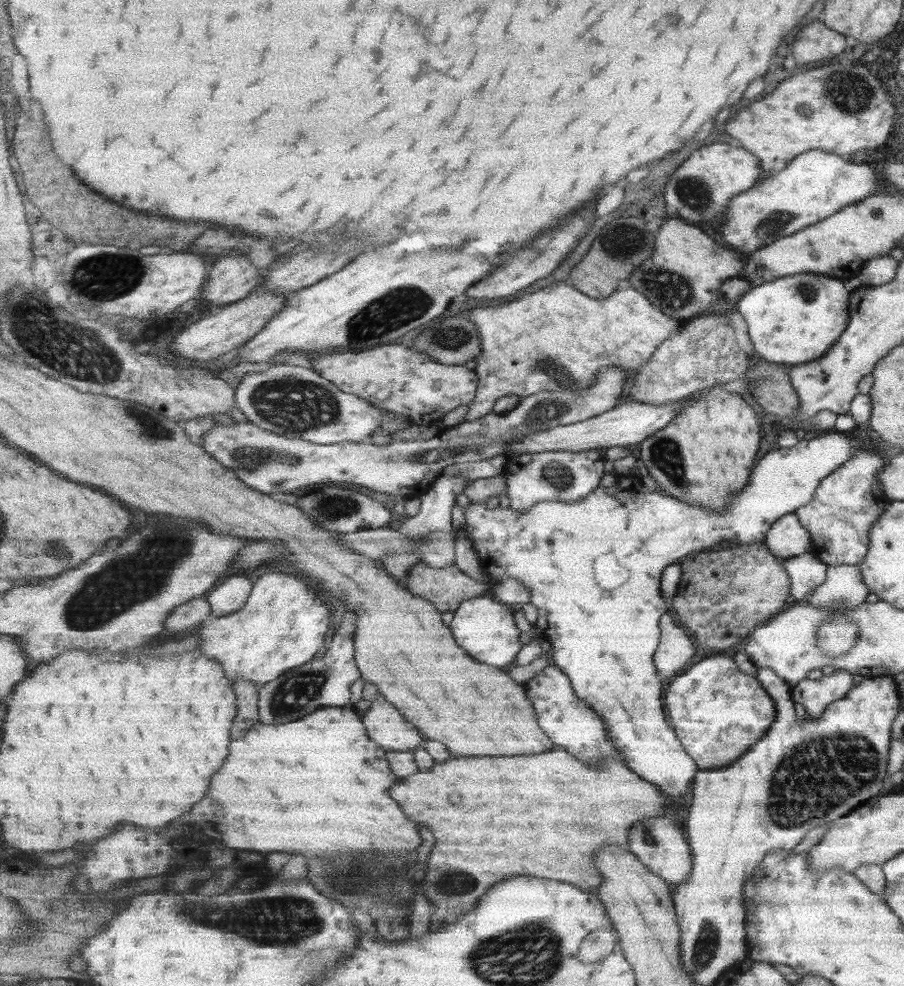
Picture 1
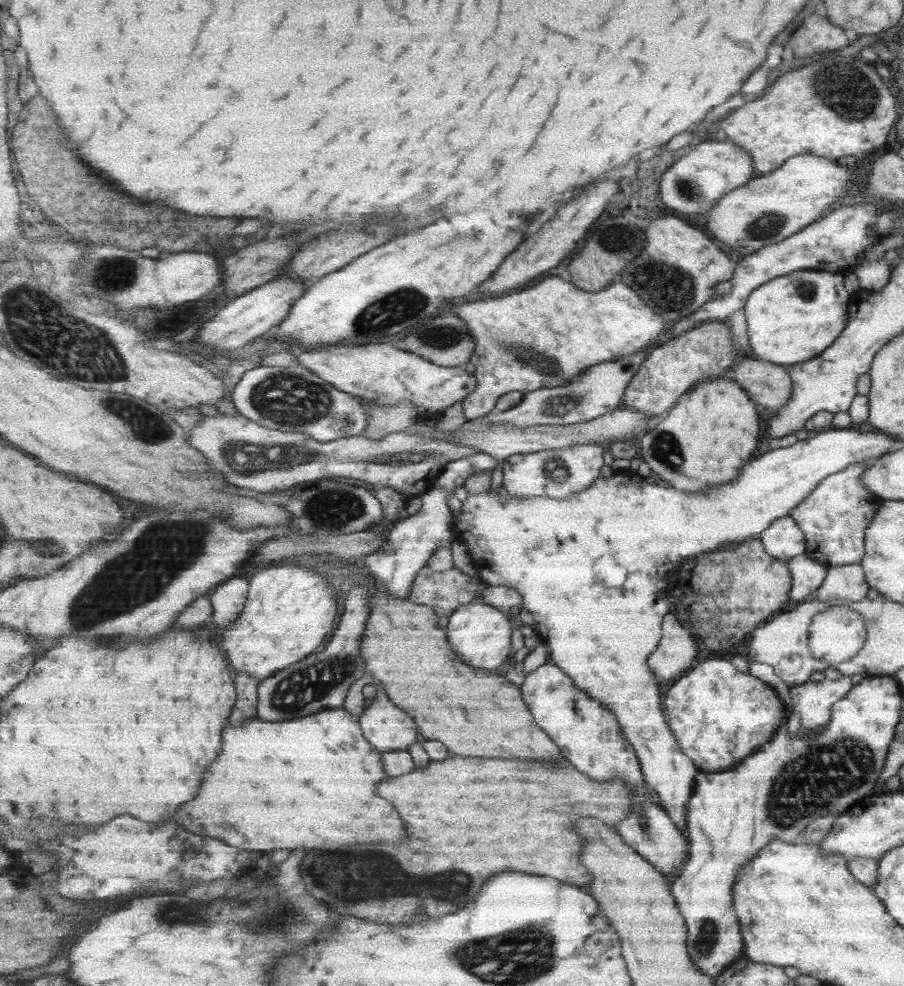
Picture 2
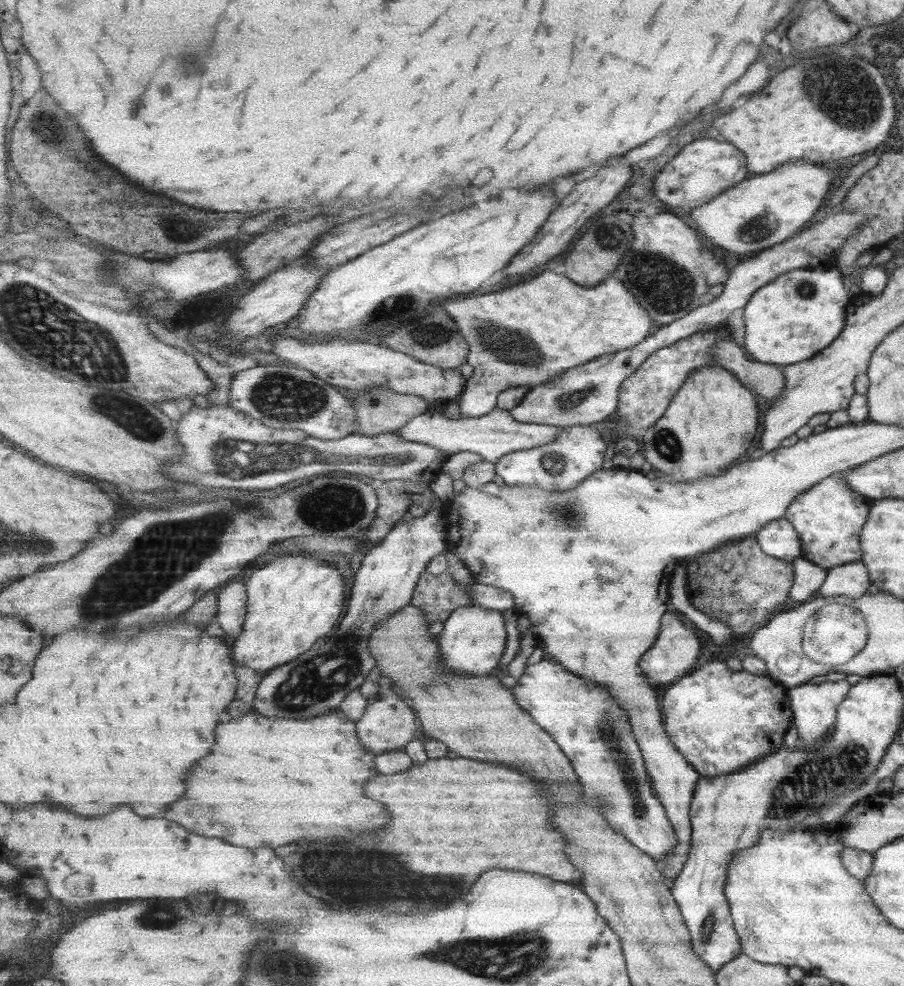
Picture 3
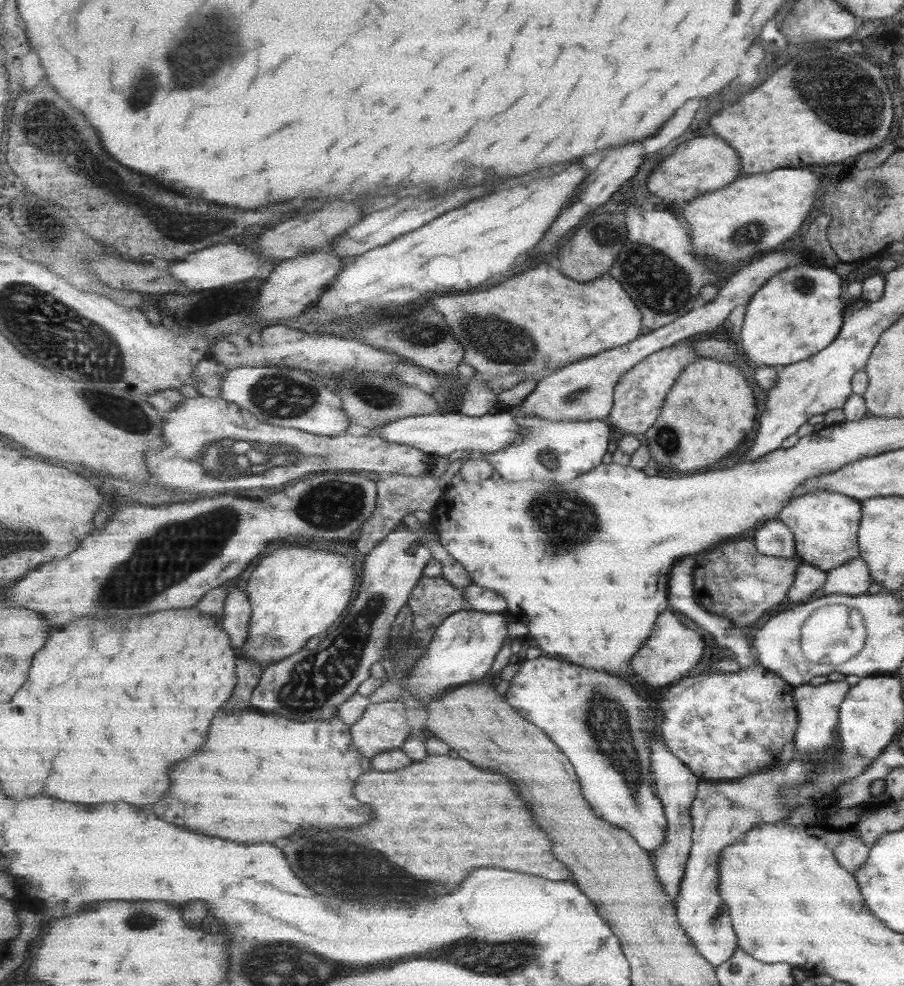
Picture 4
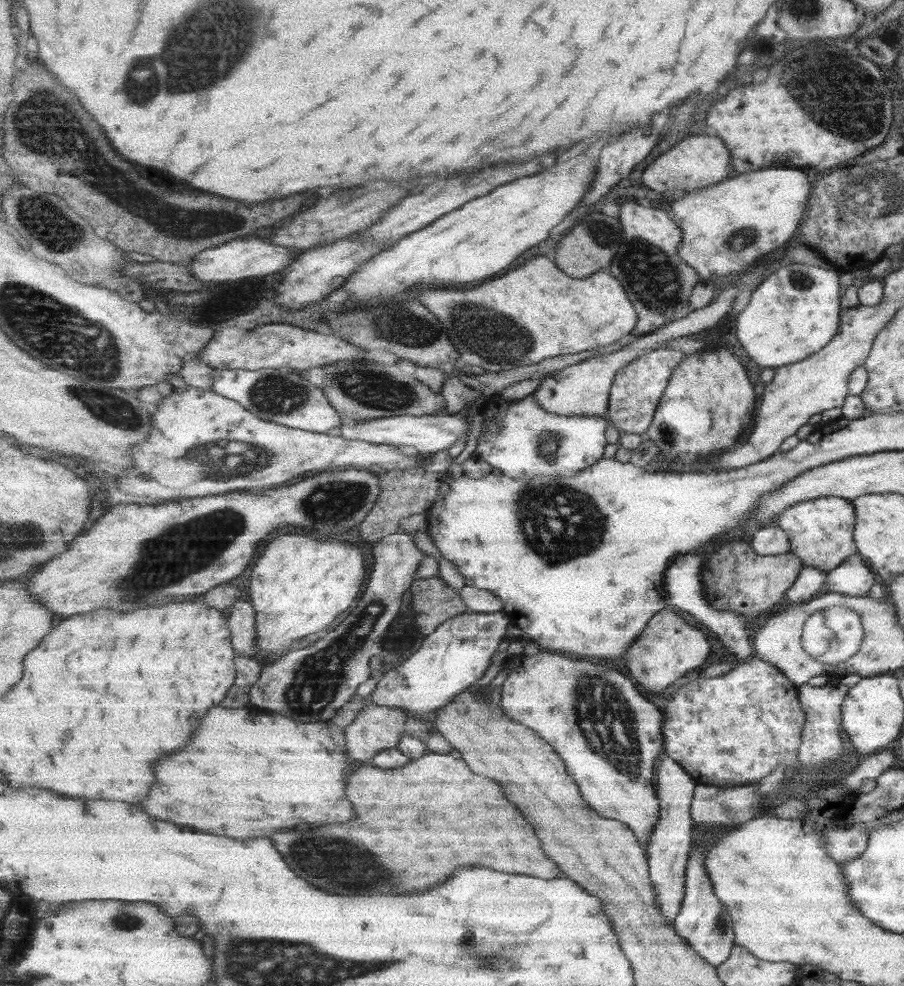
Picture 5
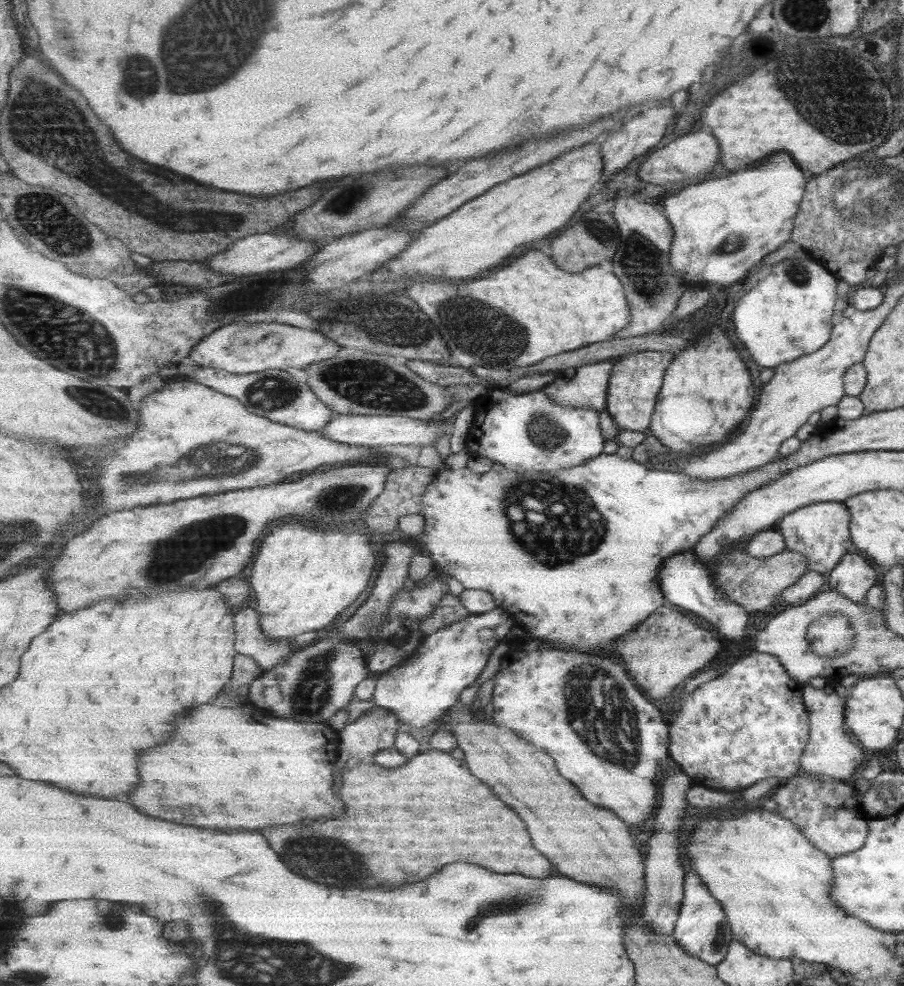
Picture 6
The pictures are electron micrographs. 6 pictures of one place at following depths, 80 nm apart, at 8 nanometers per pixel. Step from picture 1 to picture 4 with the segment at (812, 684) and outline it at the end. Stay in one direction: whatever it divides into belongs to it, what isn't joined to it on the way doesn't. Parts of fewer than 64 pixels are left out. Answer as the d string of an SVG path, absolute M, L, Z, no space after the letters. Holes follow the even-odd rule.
M824 682L816 686L803 684L793 688L795 708L798 713L798 726L793 739L796 756L805 758L809 754L829 754L836 746L836 724L838 708L845 698L848 685L846 682Z

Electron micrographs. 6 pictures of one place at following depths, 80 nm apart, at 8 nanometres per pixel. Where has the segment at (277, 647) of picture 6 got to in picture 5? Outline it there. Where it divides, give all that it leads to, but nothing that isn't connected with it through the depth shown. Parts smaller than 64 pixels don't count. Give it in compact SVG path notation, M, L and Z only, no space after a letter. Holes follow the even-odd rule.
M236 600L228 611L228 625L232 632L232 645L237 652L255 657L263 665L274 662L275 654L260 650L258 648L258 636L256 627L257 611L252 603L245 600Z

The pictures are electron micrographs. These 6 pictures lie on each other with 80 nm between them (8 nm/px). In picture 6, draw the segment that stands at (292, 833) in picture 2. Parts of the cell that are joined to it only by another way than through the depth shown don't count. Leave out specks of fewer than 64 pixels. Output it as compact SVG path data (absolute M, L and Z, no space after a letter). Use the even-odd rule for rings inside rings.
M207 704L179 720L171 742L143 752L139 766L143 780L131 802L149 816L227 832L261 830L265 826L303 822L305 818L339 818L345 812L345 804L333 794L333 782L340 744L337 730L326 723L295 722L285 716L257 722L251 704L235 708Z

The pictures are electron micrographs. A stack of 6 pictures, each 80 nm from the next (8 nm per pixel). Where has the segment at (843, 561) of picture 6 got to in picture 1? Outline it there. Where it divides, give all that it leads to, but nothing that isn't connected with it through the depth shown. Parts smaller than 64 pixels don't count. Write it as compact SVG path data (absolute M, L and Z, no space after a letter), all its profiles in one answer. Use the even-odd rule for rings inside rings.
M826 565L826 578L807 596L811 606L848 611L857 608L869 594L858 565Z

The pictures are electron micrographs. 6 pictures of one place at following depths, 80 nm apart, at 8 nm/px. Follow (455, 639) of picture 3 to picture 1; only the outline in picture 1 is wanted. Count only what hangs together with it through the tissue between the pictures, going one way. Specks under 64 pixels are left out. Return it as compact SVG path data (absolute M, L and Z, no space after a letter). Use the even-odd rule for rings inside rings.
M489 591L462 602L454 613L450 626L456 636L457 644L460 644L461 648L464 648L474 659L503 668L515 662L517 654L523 648L521 630L517 626L514 613L509 606L498 601L492 591Z

